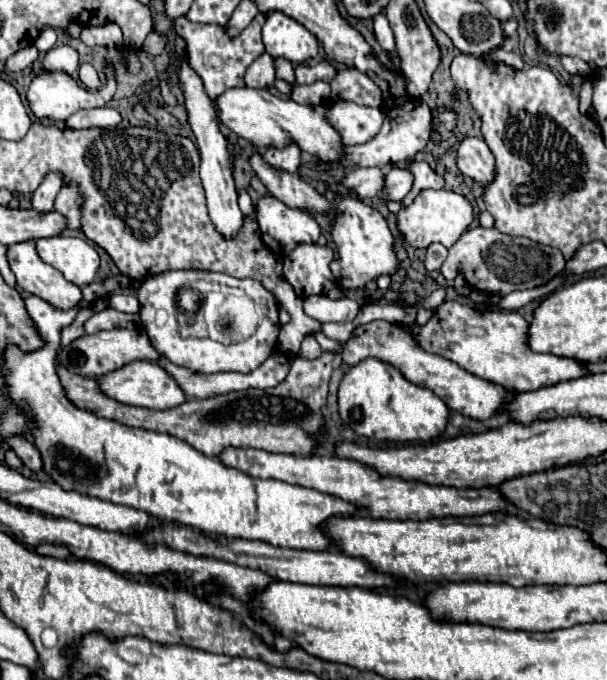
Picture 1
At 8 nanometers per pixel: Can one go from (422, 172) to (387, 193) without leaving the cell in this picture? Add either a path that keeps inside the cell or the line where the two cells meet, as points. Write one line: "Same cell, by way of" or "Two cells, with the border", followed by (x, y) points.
Two cells, with the border (402, 167), (402, 169), (407, 169), (413, 175), (411, 191), (405, 196), (403, 203)

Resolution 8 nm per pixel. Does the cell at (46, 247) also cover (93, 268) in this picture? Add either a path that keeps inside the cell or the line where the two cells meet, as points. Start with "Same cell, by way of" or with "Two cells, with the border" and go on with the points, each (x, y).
Same cell, by way of (57, 248), (74, 261)

